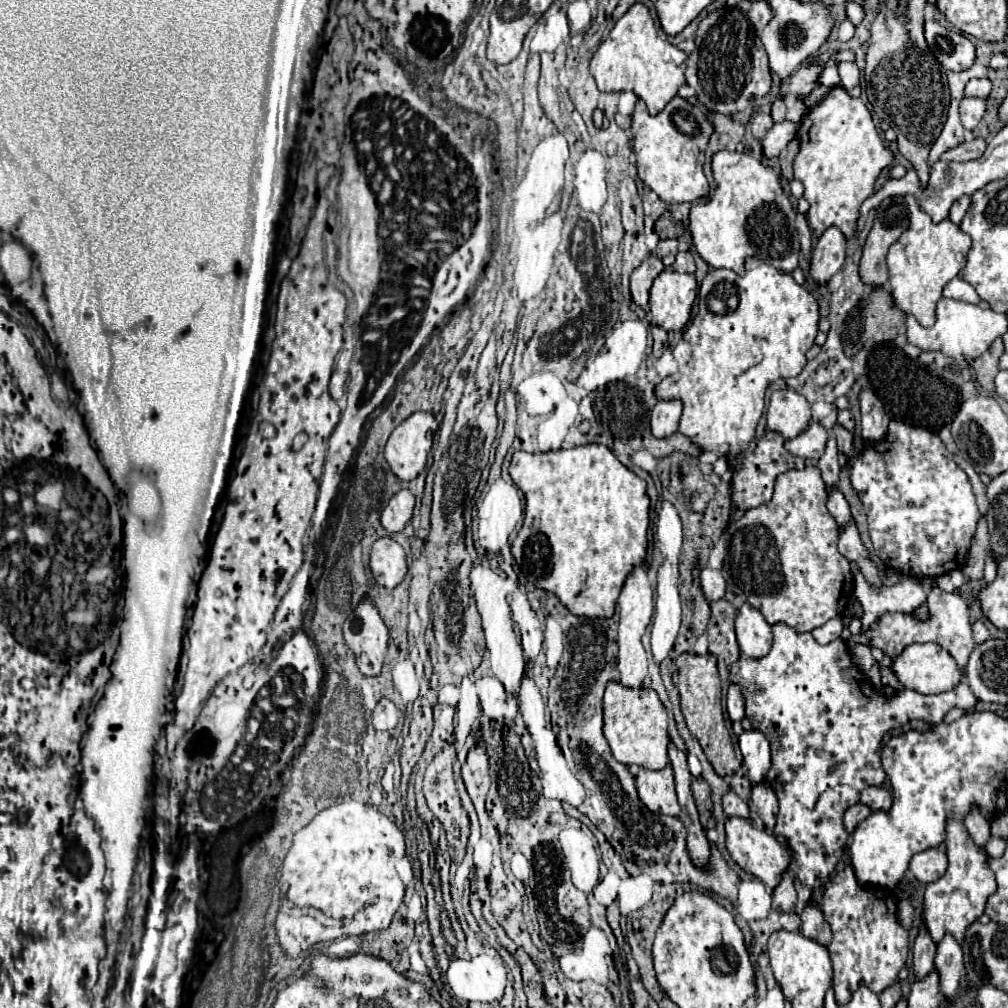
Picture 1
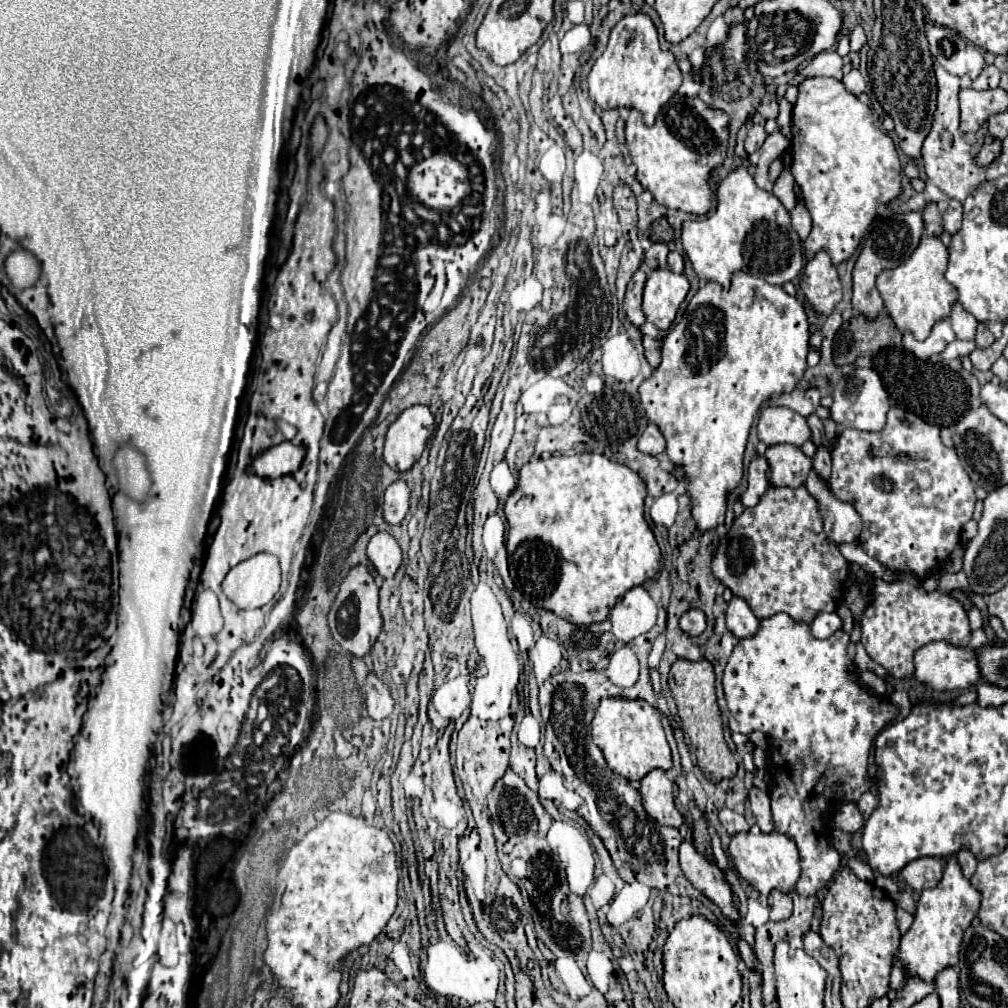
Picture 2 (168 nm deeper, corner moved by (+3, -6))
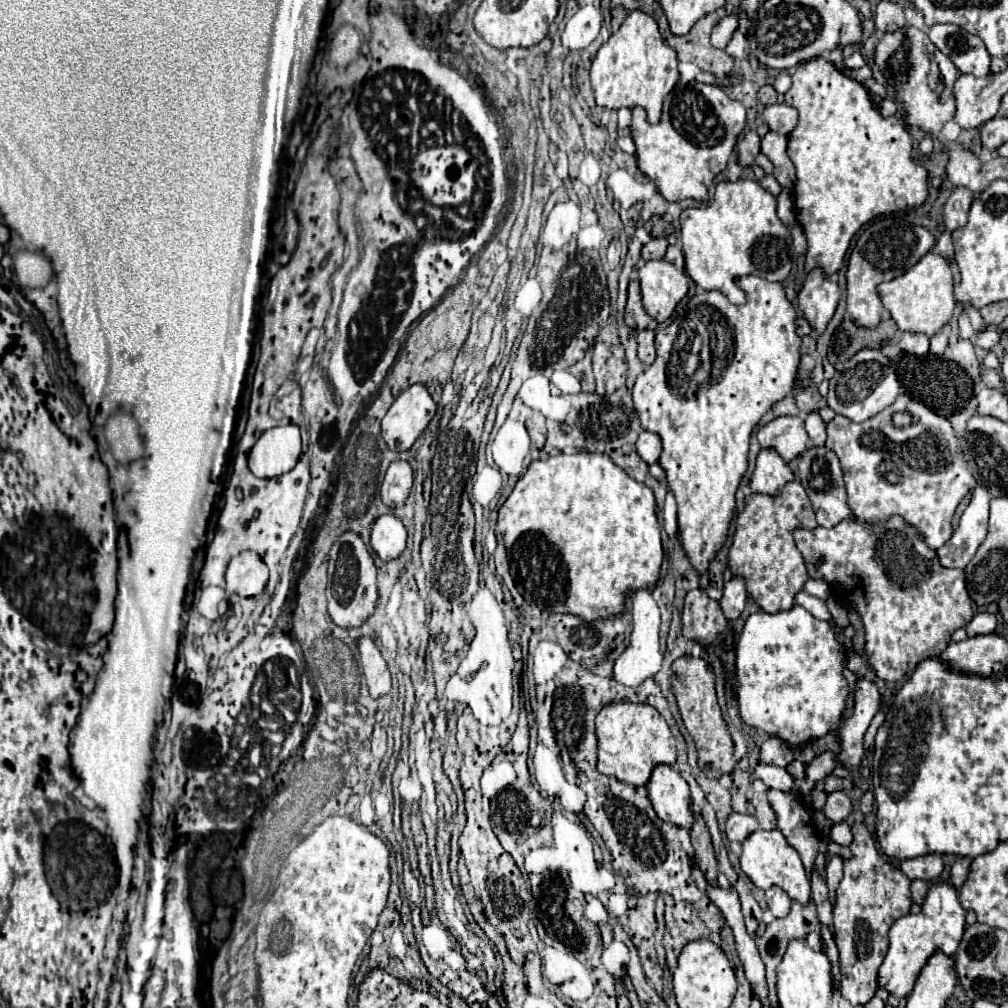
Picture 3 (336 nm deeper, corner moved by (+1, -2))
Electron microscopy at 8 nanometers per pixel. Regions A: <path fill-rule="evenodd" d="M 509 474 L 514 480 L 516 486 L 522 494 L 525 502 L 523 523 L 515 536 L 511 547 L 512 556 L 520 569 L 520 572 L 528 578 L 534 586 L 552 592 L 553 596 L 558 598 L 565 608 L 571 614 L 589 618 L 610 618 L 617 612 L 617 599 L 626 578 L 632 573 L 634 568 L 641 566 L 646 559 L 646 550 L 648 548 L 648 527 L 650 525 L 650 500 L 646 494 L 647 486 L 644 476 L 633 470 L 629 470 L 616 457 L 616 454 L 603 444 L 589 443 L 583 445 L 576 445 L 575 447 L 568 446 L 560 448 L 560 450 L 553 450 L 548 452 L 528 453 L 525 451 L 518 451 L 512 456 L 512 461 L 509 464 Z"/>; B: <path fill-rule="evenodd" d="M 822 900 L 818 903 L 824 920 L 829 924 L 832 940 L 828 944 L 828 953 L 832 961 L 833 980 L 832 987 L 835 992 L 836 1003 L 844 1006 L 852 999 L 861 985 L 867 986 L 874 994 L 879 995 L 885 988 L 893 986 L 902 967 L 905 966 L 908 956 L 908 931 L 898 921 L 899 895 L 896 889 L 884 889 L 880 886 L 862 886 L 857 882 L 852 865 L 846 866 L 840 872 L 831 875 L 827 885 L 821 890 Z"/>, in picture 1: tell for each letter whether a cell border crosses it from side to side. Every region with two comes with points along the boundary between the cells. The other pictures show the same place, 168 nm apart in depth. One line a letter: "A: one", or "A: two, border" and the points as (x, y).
A: one
B: one

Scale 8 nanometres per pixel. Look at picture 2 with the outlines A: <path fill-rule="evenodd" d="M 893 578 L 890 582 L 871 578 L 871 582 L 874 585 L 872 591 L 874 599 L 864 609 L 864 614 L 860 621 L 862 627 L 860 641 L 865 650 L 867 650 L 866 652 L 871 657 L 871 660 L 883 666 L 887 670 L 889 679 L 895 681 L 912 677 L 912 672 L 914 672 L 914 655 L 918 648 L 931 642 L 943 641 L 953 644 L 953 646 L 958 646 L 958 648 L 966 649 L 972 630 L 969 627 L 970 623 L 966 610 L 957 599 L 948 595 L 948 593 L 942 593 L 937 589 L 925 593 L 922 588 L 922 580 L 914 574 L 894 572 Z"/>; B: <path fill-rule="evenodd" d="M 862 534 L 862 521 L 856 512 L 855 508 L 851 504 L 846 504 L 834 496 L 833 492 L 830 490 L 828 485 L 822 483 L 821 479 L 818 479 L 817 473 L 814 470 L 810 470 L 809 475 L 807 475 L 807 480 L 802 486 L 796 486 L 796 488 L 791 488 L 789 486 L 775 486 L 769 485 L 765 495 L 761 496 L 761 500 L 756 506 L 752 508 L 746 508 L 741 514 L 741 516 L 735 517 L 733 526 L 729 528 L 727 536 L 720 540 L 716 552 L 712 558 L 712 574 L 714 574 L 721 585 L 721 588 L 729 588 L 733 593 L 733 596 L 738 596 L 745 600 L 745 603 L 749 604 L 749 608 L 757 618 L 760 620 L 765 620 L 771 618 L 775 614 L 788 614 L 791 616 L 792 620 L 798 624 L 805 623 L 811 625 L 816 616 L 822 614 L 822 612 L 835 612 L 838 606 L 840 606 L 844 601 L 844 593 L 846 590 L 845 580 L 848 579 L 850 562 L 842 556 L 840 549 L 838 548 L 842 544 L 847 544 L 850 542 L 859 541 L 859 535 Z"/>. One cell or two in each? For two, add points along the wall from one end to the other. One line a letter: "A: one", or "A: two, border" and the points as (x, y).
A: one
B: two, border (804, 485), (818, 504), (818, 511), (825, 535), (837, 547)

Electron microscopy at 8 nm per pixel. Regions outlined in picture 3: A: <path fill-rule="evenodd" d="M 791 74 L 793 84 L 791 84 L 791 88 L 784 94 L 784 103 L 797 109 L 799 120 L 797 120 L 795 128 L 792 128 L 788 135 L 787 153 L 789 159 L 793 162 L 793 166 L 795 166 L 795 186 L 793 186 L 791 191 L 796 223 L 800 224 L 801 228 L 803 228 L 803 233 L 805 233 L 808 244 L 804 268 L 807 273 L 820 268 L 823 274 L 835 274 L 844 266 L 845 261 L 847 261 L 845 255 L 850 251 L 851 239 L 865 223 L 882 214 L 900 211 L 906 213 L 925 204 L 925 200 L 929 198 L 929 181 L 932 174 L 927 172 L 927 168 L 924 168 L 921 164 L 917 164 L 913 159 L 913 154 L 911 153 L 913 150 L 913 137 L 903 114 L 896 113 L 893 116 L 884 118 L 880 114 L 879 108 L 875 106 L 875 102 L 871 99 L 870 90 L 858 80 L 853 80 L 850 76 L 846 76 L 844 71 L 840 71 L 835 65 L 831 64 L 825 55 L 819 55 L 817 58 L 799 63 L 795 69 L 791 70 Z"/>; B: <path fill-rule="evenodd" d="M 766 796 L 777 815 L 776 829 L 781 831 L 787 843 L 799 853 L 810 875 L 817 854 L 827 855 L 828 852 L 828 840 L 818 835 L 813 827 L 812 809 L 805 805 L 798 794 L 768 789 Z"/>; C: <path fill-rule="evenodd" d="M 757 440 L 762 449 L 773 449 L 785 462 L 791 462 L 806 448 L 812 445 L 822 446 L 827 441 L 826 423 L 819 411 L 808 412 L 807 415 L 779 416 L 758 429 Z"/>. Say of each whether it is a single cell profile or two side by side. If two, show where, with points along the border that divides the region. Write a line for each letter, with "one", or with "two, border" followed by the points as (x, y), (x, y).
A: one
B: one
C: two, border (803, 416), (803, 427), (812, 444)

